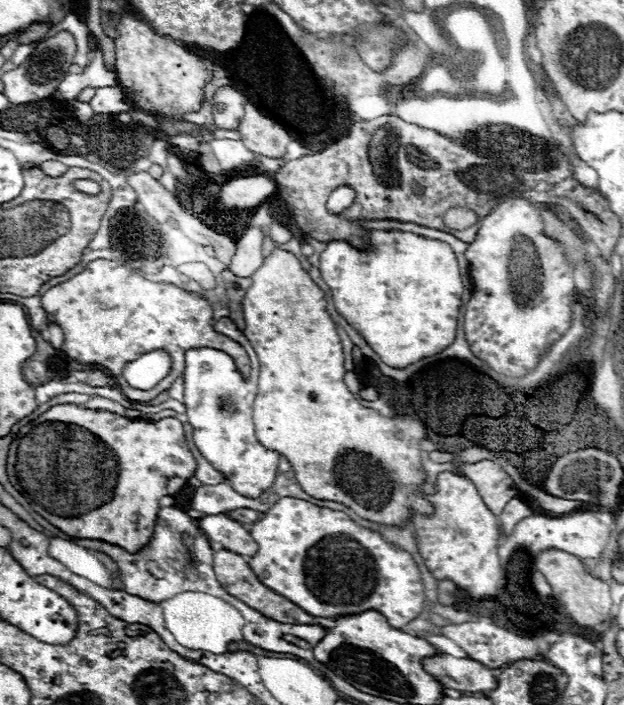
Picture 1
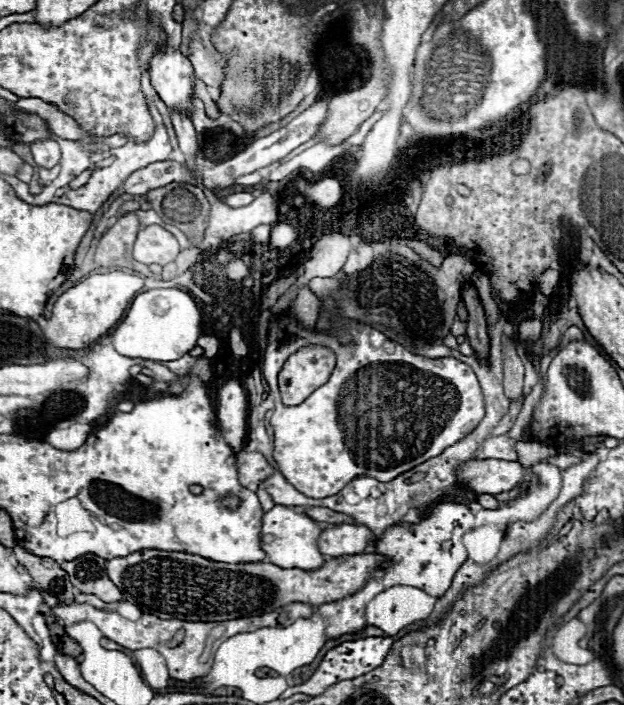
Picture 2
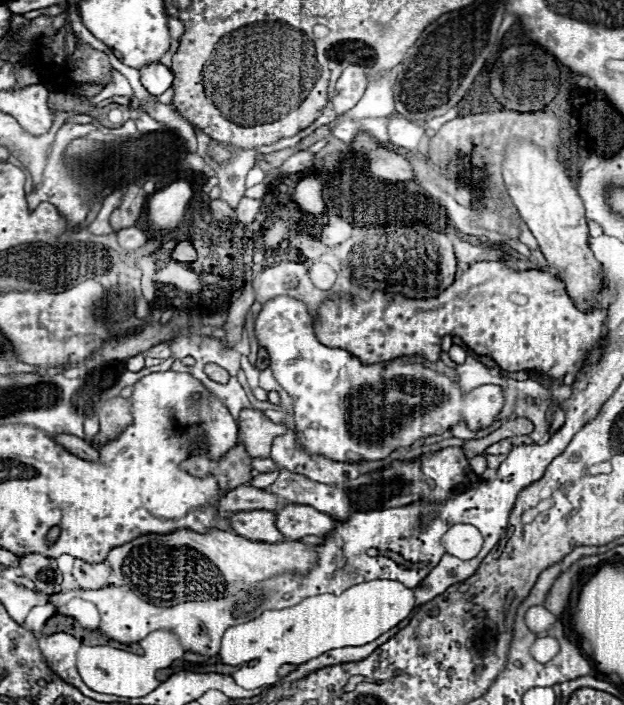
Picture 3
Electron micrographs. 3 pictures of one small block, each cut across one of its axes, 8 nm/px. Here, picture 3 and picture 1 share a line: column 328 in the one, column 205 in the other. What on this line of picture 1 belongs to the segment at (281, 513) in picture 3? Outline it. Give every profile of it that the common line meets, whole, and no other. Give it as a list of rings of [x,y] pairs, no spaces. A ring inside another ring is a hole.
[[[226,514],[204,516],[198,520],[198,524],[212,542],[222,542],[224,548],[230,552],[242,556],[254,556],[258,552],[258,544],[250,536],[250,532],[240,522],[228,518]]]

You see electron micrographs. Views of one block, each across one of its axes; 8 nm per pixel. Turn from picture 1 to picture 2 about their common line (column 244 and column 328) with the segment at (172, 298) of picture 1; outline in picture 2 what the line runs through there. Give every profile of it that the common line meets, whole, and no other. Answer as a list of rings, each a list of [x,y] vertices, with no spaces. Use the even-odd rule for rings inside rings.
[[[320,346],[298,350],[280,372],[280,392],[286,406],[304,402],[330,374],[330,352]]]

